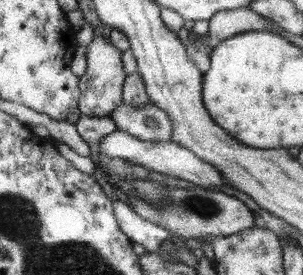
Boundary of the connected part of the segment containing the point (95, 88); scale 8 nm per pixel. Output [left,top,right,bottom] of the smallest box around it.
[79,35,127,116]

